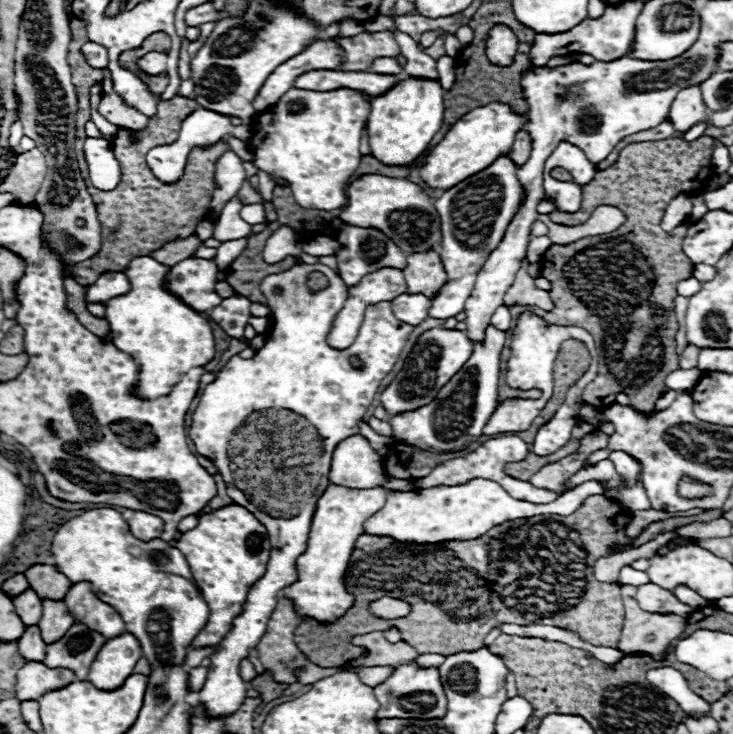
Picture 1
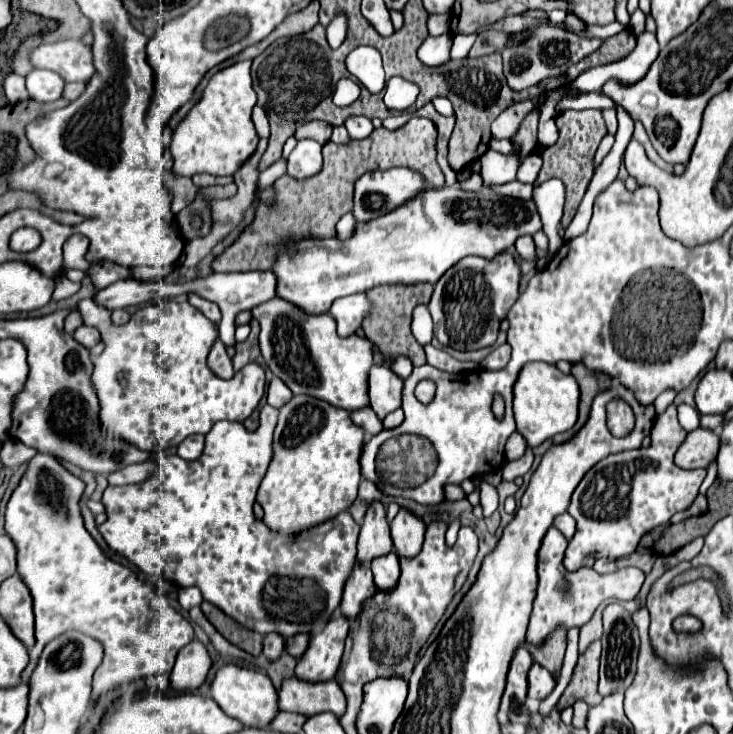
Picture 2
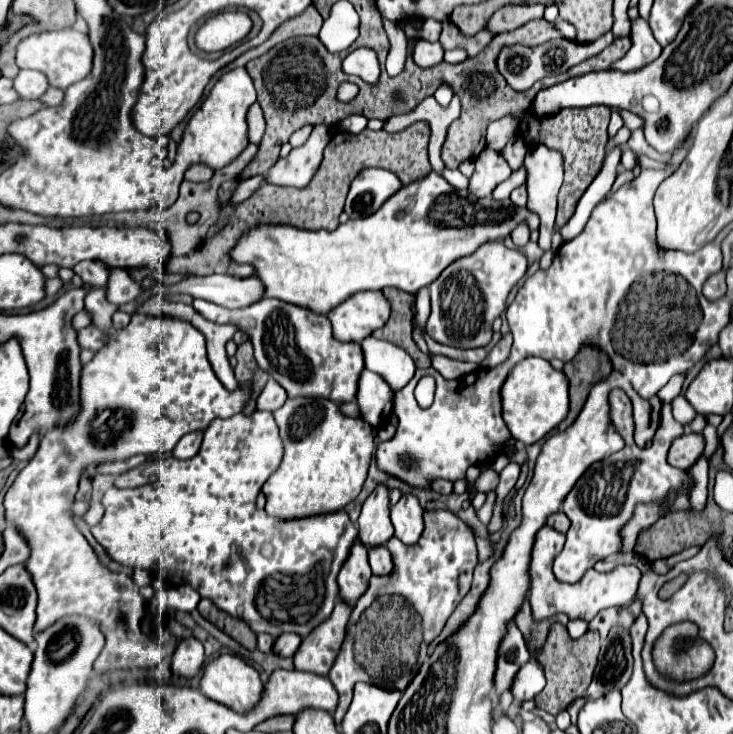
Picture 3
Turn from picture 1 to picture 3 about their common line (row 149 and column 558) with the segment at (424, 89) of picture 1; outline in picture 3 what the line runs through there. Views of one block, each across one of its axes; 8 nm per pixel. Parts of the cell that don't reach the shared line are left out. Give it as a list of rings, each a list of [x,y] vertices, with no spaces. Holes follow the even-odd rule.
[[[526,358],[518,362],[502,386],[502,416],[512,436],[526,446],[550,434],[562,420],[566,420],[568,410],[568,378],[560,370],[554,370],[544,358]]]

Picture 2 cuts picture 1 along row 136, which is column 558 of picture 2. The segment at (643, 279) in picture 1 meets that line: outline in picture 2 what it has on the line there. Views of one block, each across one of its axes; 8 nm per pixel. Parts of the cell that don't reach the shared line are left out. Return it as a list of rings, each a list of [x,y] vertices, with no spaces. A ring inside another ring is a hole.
[[[596,640],[586,648],[584,654],[578,656],[578,664],[572,672],[572,680],[556,704],[558,710],[572,706],[576,700],[584,700],[590,706],[602,700],[602,696],[596,692],[598,662],[600,662],[600,642]]]

